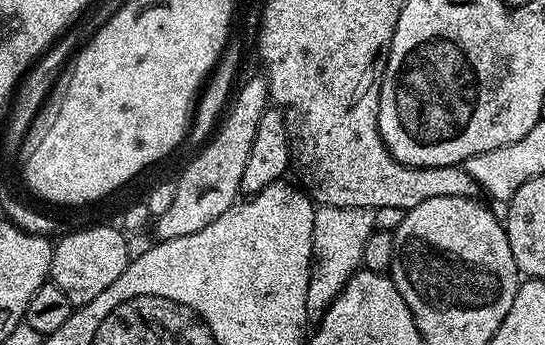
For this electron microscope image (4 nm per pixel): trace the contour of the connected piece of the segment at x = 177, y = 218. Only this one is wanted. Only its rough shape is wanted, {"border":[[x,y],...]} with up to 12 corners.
{"border":[[267,80],[238,87],[212,142],[177,178],[154,223],[193,236],[235,205]]}

